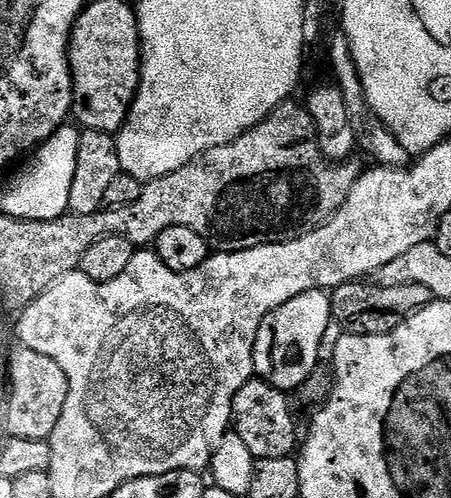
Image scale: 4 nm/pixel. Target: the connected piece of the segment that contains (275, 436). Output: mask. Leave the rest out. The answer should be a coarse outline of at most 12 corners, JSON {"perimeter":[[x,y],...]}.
{"perimeter":[[259,378],[234,398],[231,427],[257,460],[292,456],[289,393]]}

